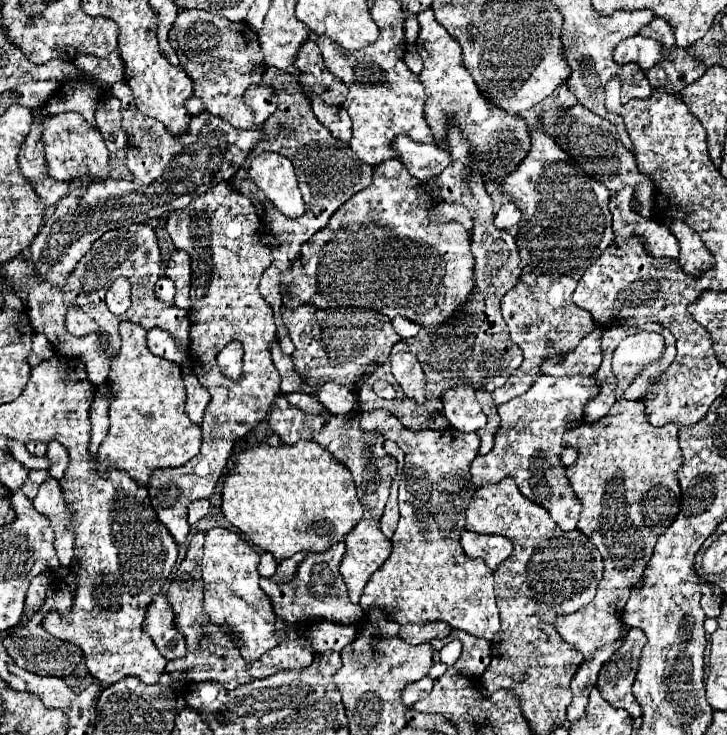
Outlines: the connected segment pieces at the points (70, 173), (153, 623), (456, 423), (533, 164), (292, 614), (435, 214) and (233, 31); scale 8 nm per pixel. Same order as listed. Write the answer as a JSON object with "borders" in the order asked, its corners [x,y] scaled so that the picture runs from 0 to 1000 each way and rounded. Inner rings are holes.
{"borders":[[[[107,154],[50,156],[50,165],[58,170],[58,195],[61,195],[61,214],[66,222],[66,241],[88,249],[151,241],[154,227],[149,222],[149,203],[138,176],[127,173]]],[[[217,807],[206,820],[198,859],[206,861],[215,880],[228,897],[237,898],[256,891],[256,869],[239,848],[239,829],[226,807]]],[[[635,521],[611,532],[608,548],[611,565],[616,567],[619,578],[633,586],[666,581],[666,576],[671,573],[671,567],[666,565],[663,554],[652,540],[652,527],[646,521]]],[[[737,176],[729,181],[732,200],[724,211],[724,216],[688,249],[688,260],[710,276],[710,282],[718,287],[718,298],[713,303],[713,339],[721,361],[721,371],[715,382],[721,390],[710,390],[702,399],[691,404],[691,429],[702,448],[702,459],[707,467],[715,469],[721,480],[718,497],[699,513],[699,518],[677,535],[680,548],[696,548],[710,537],[718,537],[729,529],[735,516],[743,510],[740,497],[751,483],[751,467],[762,467],[768,480],[787,478],[801,459],[814,450],[814,429],[787,412],[787,396],[792,393],[792,385],[798,382],[801,371],[809,361],[820,355],[820,350],[842,331],[842,293],[836,284],[836,257],[828,249],[820,249],[814,241],[809,241],[792,222],[784,222],[784,214],[773,205],[773,200],[759,192],[759,186],[748,176]]],[[[473,739],[457,741],[451,752],[424,752],[399,793],[380,796],[374,788],[358,788],[358,799],[374,815],[380,837],[393,842],[396,848],[402,848],[402,842],[407,845],[407,837],[413,834],[432,845],[451,842],[468,850],[492,850],[501,842],[502,834],[494,822],[486,822],[479,814],[473,814],[473,790],[468,780],[470,758],[473,758]]],[[[602,276],[602,279],[597,279],[594,284],[589,284],[589,298],[591,298],[591,303],[630,301],[641,312],[649,312],[646,290],[641,290],[641,282],[630,279],[630,276]]],[[[259,12],[256,18],[245,18],[231,50],[234,50],[234,61],[239,64],[239,69],[248,78],[250,91],[267,107],[267,129],[281,137],[283,151],[297,159],[311,162],[325,176],[347,176],[349,173],[349,159],[347,159],[349,151],[336,140],[336,124],[341,116],[347,116],[347,110],[358,110],[360,99],[366,97],[366,88],[360,83],[363,72],[358,67],[352,42],[336,29],[319,31],[311,23],[300,23],[300,20],[292,20],[278,12]]]]}

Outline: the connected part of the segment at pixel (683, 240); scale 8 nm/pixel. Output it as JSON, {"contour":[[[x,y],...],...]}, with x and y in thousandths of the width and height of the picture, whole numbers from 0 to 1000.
{"contour":[[[927,301],[922,306],[922,314],[927,317],[927,322],[935,328],[935,347],[933,347],[933,358],[944,371],[960,374],[960,369],[966,369],[966,361],[971,361],[974,352],[974,339],[968,336],[968,331],[963,328],[963,320],[941,306],[938,301]]]}

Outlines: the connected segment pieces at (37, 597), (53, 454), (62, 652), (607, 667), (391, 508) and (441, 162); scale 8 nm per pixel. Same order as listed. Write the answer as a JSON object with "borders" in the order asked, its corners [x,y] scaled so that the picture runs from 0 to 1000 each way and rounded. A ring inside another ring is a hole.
{"borders":[[[[52,782],[52,785],[44,788],[44,793],[41,793],[41,799],[39,799],[39,807],[36,807],[36,823],[33,823],[33,826],[36,826],[33,834],[36,834],[39,839],[41,839],[47,831],[55,829],[58,815],[61,815],[61,804],[63,804],[66,793],[69,793],[66,782]]],[[[69,600],[66,603],[66,616],[63,622],[69,624],[72,635],[66,638],[66,644],[74,649],[74,652],[85,652],[91,635],[94,635],[94,614],[88,611],[88,605],[83,605],[80,600]]],[[[47,834],[41,839],[41,845],[36,845],[33,850],[25,850],[25,853],[17,853],[11,859],[11,864],[3,869],[8,872],[8,880],[11,880],[11,891],[22,899],[25,907],[41,913],[41,916],[50,916],[50,918],[74,918],[74,921],[91,921],[91,918],[99,918],[107,907],[107,902],[113,899],[113,888],[105,878],[99,878],[96,872],[83,872],[72,864],[66,864],[58,853],[55,853],[55,845],[58,845],[61,837],[55,834]]],[[[867,856],[858,878],[831,902],[823,918],[823,940],[842,962],[861,965],[869,978],[880,978],[883,965],[869,946],[869,929],[878,910],[880,886],[886,880],[886,861],[880,856]]],[[[536,671],[536,679],[531,684],[531,693],[523,703],[523,714],[525,714],[525,725],[531,728],[531,733],[539,733],[542,731],[542,722],[545,722],[545,714],[547,714],[547,679],[545,679],[547,671]]],[[[547,186],[545,205],[550,205],[553,222],[564,238],[578,246],[591,246],[591,241],[602,241],[613,227],[622,224],[622,214],[613,203],[572,195],[564,186]]]]}

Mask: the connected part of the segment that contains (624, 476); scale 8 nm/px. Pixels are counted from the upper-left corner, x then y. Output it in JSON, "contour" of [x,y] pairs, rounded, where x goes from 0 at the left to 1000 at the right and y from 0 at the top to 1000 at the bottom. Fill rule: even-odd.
{"contour":[[[850,540],[845,554],[820,576],[803,576],[776,592],[776,605],[795,611],[798,624],[781,635],[781,652],[801,684],[795,720],[820,741],[831,761],[831,785],[823,807],[803,829],[768,839],[765,856],[779,875],[814,897],[817,886],[856,869],[858,823],[869,796],[880,788],[897,747],[935,695],[935,657],[930,641],[938,616],[930,600],[933,578],[900,581],[886,559],[886,546]]]}

